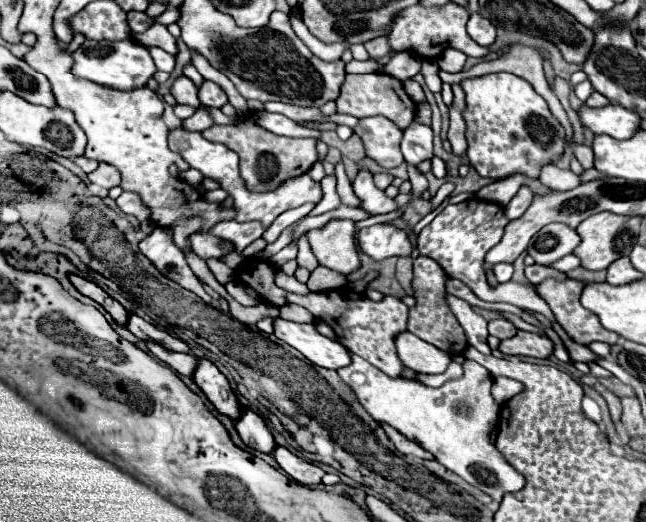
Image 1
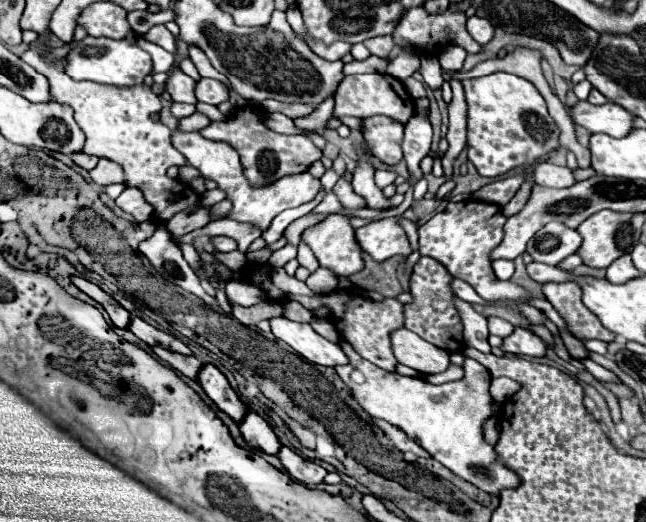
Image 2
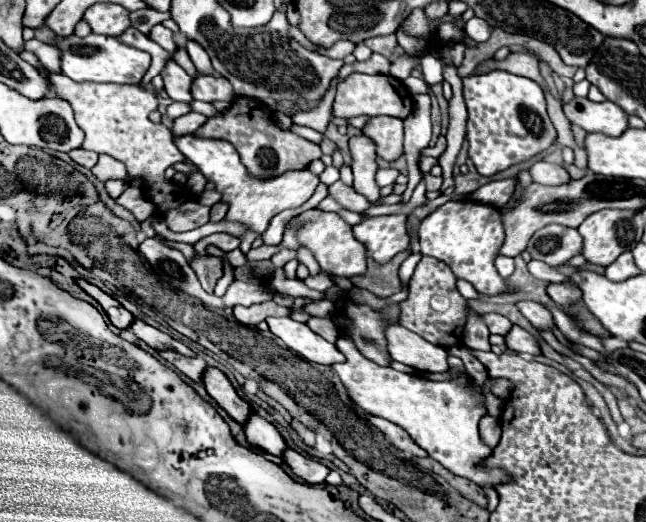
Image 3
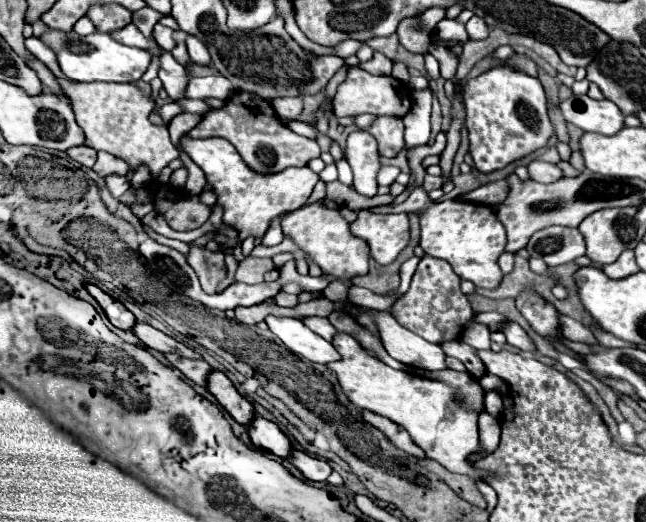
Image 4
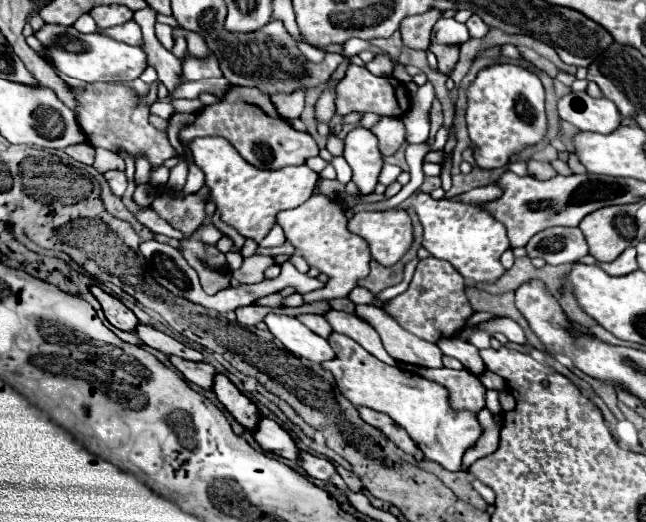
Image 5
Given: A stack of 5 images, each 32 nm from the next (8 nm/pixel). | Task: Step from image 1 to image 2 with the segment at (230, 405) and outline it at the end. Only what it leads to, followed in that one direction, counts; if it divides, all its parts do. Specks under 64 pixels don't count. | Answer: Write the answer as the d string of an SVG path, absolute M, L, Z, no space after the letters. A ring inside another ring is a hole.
M206 364L198 374L198 382L222 412L226 412L236 422L244 420L244 416L248 414L248 406L240 400L240 396L228 384L226 376L216 366Z

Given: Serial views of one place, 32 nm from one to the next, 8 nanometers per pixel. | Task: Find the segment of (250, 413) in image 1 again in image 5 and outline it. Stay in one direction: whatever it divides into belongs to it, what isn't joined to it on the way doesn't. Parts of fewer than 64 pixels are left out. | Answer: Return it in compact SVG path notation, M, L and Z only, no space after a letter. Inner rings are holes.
M270 418L260 420L258 430L254 432L254 438L262 446L262 450L266 450L266 452L272 452L272 454L288 458L288 460L300 458L300 448L292 440L292 436Z

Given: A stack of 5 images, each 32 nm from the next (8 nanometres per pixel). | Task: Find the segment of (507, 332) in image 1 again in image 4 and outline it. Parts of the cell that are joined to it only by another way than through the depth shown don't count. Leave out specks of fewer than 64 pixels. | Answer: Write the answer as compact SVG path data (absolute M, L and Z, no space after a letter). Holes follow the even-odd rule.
M497 312L475 314L474 320L476 320L476 322L482 322L482 324L486 324L491 331L499 331L500 326L508 321L505 316L502 316Z

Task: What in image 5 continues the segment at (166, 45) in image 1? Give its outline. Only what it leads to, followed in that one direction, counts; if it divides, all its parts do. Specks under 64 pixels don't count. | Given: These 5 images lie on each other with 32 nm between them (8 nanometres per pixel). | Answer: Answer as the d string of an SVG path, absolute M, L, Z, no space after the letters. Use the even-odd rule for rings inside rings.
M156 24L156 38L160 40L160 44L168 50L172 50L174 46L174 38L172 38L172 28L166 24Z

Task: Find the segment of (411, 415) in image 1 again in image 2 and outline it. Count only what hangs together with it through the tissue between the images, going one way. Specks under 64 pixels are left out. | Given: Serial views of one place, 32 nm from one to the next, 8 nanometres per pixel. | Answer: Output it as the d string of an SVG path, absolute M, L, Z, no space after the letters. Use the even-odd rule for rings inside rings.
M340 340L338 344L348 356L348 364L336 368L336 372L350 388L354 400L372 418L382 418L402 428L434 460L484 492L498 496L502 488L512 488L520 482L512 470L496 462L494 448L482 436L482 422L492 416L492 396L488 392L490 374L480 362L466 356L464 378L456 382L458 386L454 386L454 382L436 386L424 382L418 376L410 378L398 372L384 372L382 368L376 368L372 362L354 352L354 348L346 340Z

